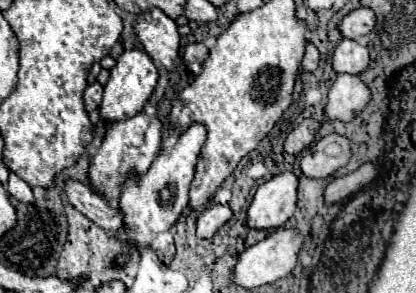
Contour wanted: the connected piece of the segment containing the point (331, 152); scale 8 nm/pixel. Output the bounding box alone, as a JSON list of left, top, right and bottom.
[300,133,350,179]

